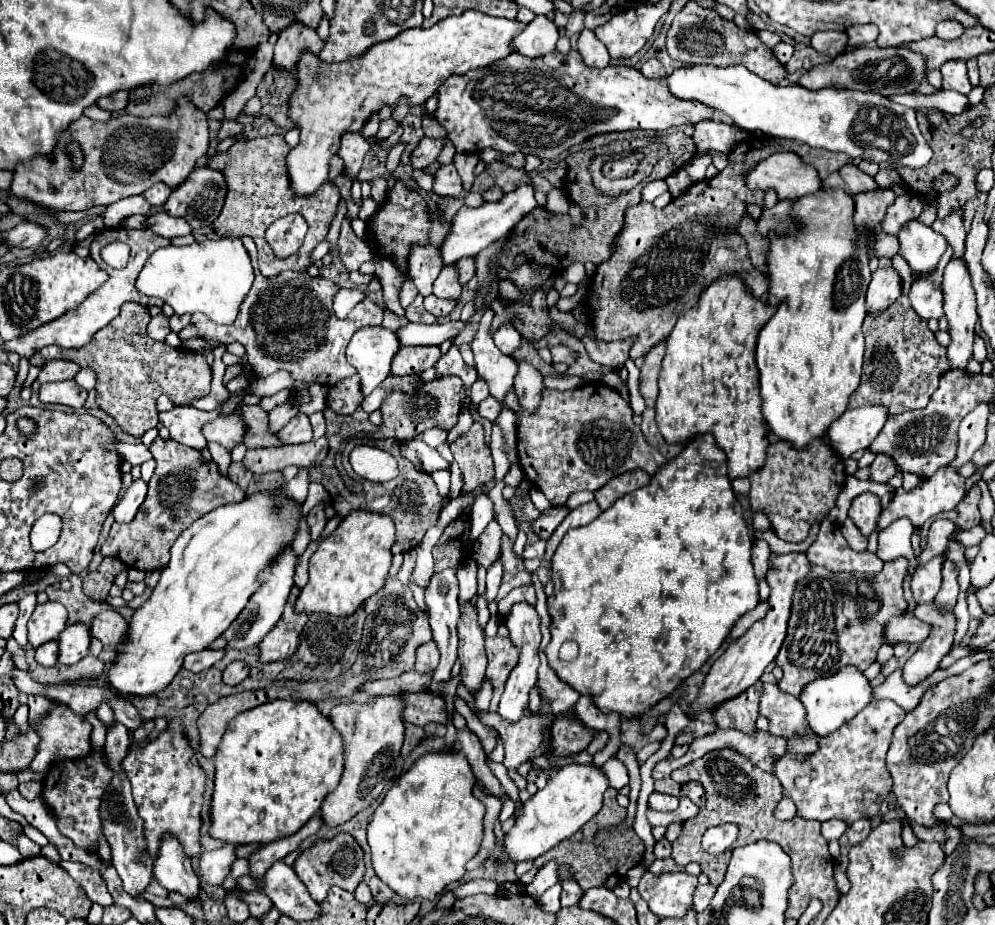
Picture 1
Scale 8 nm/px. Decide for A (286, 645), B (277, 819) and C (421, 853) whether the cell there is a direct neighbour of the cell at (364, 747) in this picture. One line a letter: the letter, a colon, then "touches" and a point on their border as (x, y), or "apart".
A: apart
B: touches (343, 760)
C: touches (386, 789)

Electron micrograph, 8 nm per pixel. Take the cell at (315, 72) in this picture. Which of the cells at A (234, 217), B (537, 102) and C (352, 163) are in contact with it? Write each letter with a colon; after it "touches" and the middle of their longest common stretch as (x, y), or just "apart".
A: touches (290, 183)
B: touches (474, 69)
C: touches (343, 135)

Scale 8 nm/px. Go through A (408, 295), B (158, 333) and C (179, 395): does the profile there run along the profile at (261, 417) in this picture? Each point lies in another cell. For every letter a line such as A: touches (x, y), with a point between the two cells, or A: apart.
A: apart
B: apart
C: apart

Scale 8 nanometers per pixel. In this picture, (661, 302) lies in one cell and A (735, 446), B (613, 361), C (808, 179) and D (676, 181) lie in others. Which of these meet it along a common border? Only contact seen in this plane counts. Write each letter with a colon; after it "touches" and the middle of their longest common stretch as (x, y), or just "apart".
A: touches (718, 279)
B: touches (619, 339)
C: touches (750, 169)
D: touches (683, 192)

